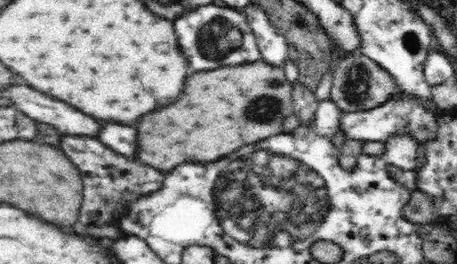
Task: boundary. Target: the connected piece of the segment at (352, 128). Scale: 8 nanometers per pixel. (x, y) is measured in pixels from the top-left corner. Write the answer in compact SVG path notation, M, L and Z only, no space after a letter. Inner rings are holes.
M396 92L388 101L375 106L374 109L362 109L361 111L343 113L342 118L338 120L339 126L347 132L348 138L359 138L366 141L382 141L387 142L394 136L402 136L409 134L412 140L419 144L424 144L434 138L436 130L436 118L440 114L440 107L429 108L423 102L419 102L417 98L409 96L409 94L401 94Z

